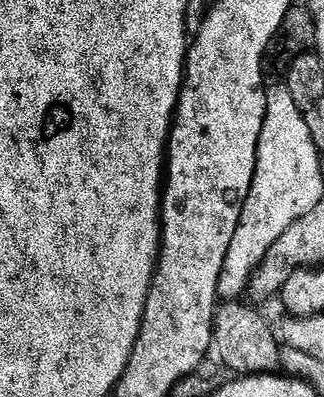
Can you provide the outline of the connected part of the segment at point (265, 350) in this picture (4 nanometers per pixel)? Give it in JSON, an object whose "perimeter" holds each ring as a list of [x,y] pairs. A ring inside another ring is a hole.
{"perimeter":[[[226,302],[219,308],[212,318],[212,331],[210,344],[207,351],[207,361],[216,366],[224,364],[231,373],[237,375],[271,375],[277,373],[280,367],[281,344],[278,343],[272,324],[268,324],[265,318],[256,310],[242,306],[240,302]]]}

